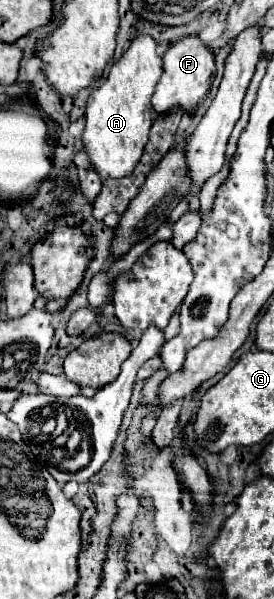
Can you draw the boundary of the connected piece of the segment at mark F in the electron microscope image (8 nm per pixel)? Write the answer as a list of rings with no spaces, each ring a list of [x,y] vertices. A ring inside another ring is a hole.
[[[194,35],[180,39],[164,55],[164,73],[160,81],[156,83],[156,91],[150,101],[154,113],[168,115],[174,109],[192,113],[198,107],[198,103],[208,95],[210,85],[214,81],[214,73],[216,73],[216,65],[214,65],[214,55],[210,53],[210,49]]]

